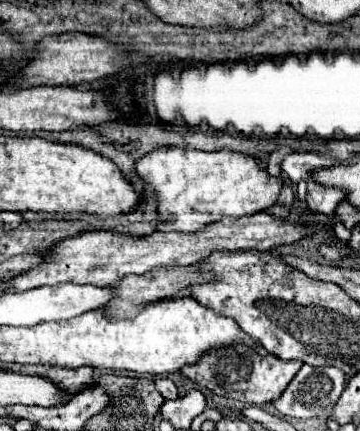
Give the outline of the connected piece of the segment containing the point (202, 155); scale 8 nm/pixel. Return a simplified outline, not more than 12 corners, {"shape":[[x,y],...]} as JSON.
{"shape":[[233,150],[137,160],[165,230],[271,208],[283,178]]}

